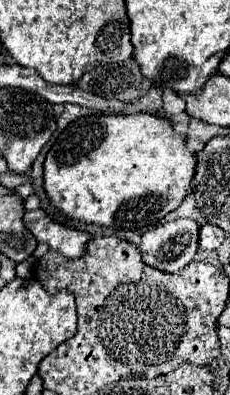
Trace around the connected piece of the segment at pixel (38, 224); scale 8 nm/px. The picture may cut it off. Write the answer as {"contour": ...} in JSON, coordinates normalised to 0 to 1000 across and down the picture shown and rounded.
{"contour":[[[178,529],[117,534],[100,559],[170,615],[213,615],[222,630],[257,635],[300,656],[361,651],[361,641],[378,641],[378,610],[404,605],[404,595],[378,585],[343,585],[230,559],[230,549],[213,549]]]}

